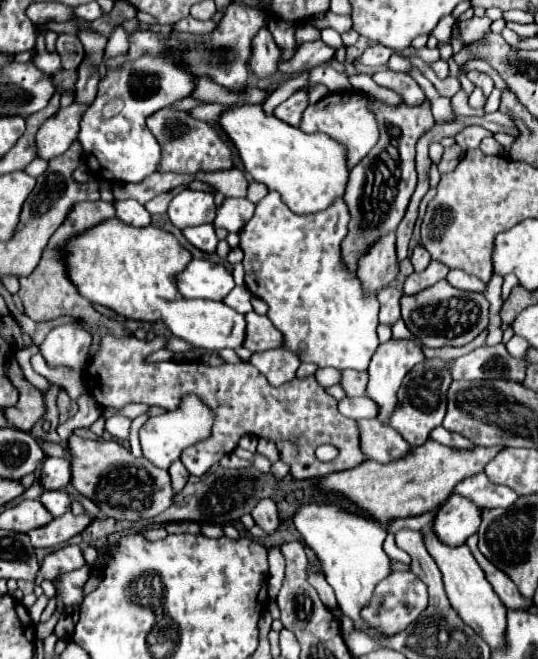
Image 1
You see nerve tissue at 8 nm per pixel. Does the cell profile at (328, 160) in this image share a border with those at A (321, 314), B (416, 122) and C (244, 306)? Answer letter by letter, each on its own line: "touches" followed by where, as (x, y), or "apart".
A: touches (296, 212)
B: touches (346, 183)
C: apart

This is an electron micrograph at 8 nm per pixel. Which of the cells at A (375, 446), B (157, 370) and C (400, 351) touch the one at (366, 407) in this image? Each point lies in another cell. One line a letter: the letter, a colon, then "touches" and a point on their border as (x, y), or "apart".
A: touches (366, 418)
B: touches (343, 414)
C: touches (376, 403)

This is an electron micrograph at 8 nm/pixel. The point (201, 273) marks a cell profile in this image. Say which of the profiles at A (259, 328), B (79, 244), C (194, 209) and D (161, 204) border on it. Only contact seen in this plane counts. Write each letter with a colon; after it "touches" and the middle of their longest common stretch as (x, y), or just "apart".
A: apart
B: touches (177, 275)
C: apart
D: apart

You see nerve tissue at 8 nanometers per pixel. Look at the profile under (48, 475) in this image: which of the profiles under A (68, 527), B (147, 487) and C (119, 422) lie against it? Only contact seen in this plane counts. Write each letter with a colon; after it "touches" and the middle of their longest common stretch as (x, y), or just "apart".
A: apart
B: touches (71, 468)
C: apart

